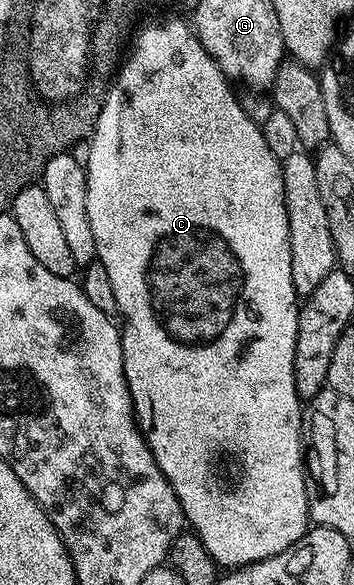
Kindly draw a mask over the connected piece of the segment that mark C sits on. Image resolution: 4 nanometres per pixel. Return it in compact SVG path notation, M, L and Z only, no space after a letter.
M190 22L167 23L151 27L148 31L141 29L130 47L107 88L97 125L89 136L91 148L85 158L89 225L95 238L97 262L105 265L105 273L109 273L109 285L117 301L125 381L135 406L139 432L173 493L177 493L186 526L203 542L206 558L220 563L223 569L248 567L250 563L288 551L308 531L311 518L307 496L309 476L305 470L305 407L295 384L295 350L301 303L293 289L283 164L273 149L269 149L262 126L256 120L254 123L239 104L231 88L234 87L232 82L217 61L209 57Z

